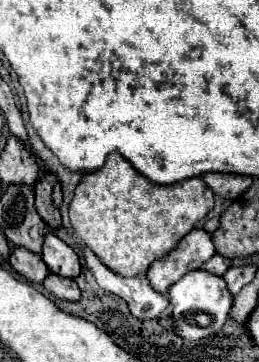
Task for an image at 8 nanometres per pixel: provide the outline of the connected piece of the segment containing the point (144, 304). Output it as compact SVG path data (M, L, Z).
M84 248L84 254L86 254L86 264L94 272L94 278L100 284L100 288L124 298L130 306L130 312L136 318L142 318L142 320L158 318L164 310L170 308L168 298L162 292L156 292L146 278L118 276L108 266L104 266L88 248Z

